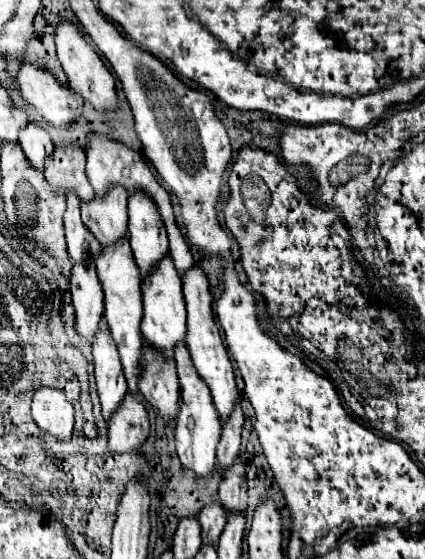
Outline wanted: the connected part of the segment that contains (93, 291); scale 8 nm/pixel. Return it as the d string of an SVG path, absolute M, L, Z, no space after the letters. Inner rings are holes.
M75 263L71 267L71 293L77 317L75 327L85 339L93 339L101 327L103 313L103 289L95 263Z

